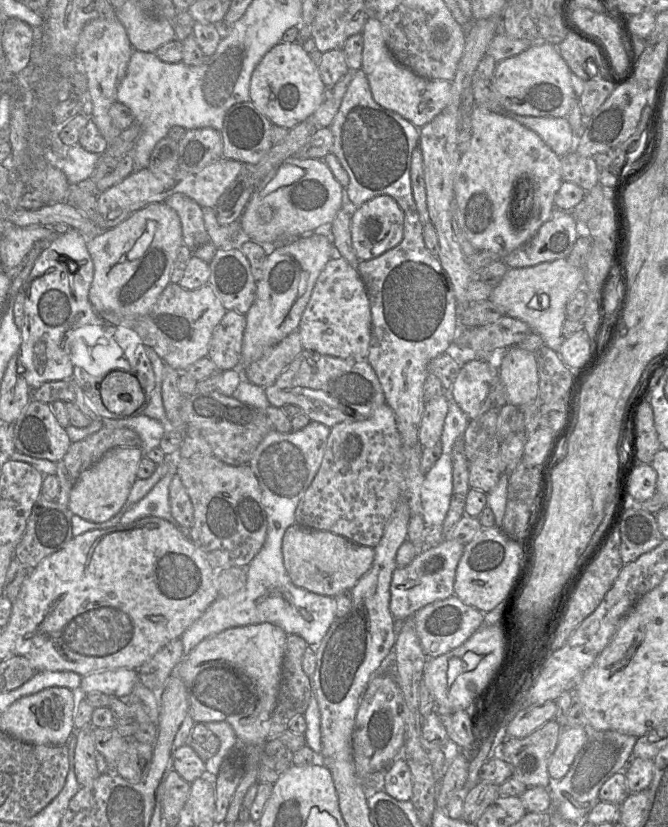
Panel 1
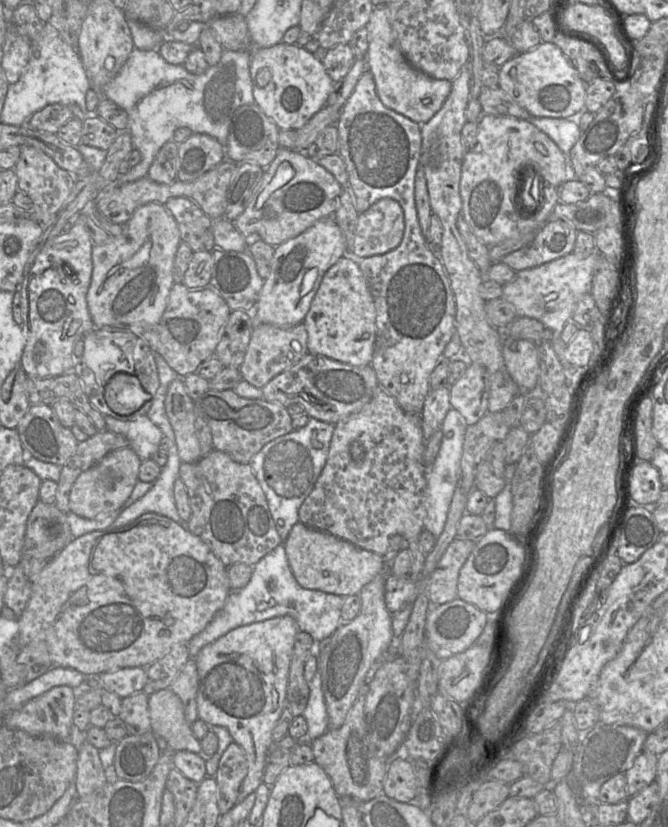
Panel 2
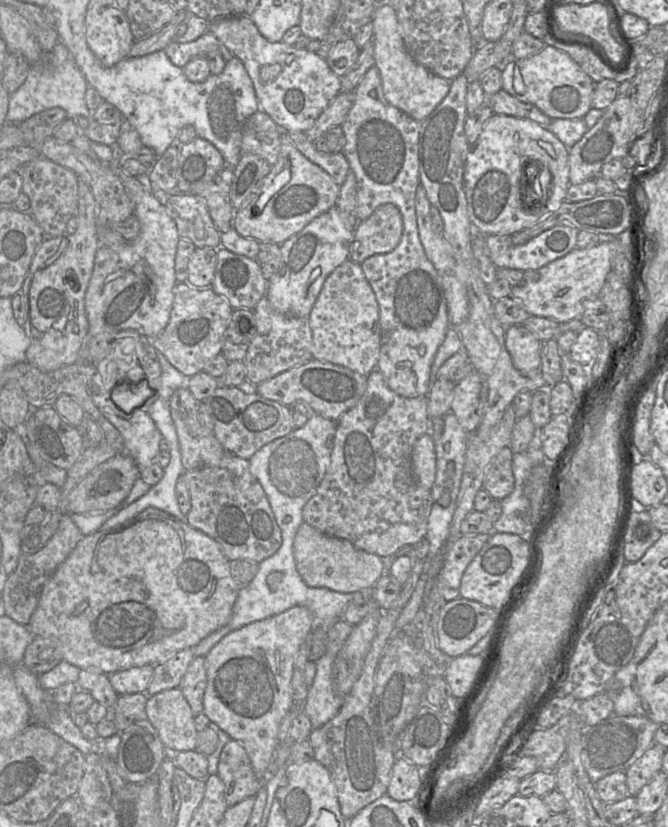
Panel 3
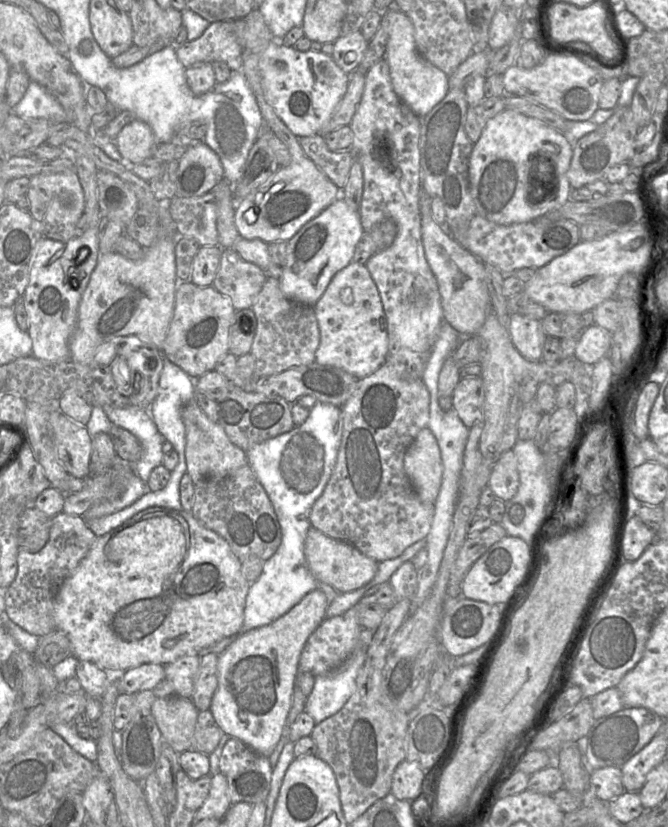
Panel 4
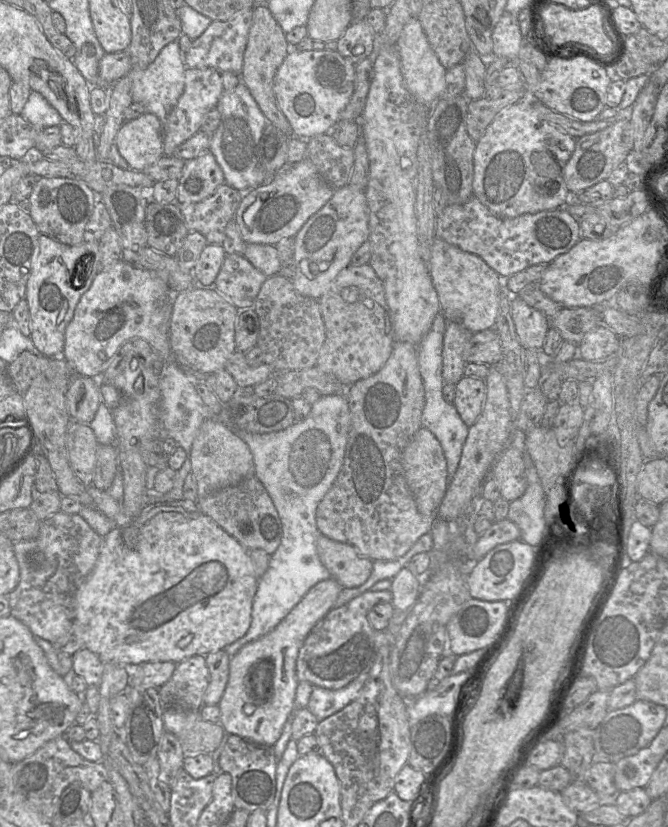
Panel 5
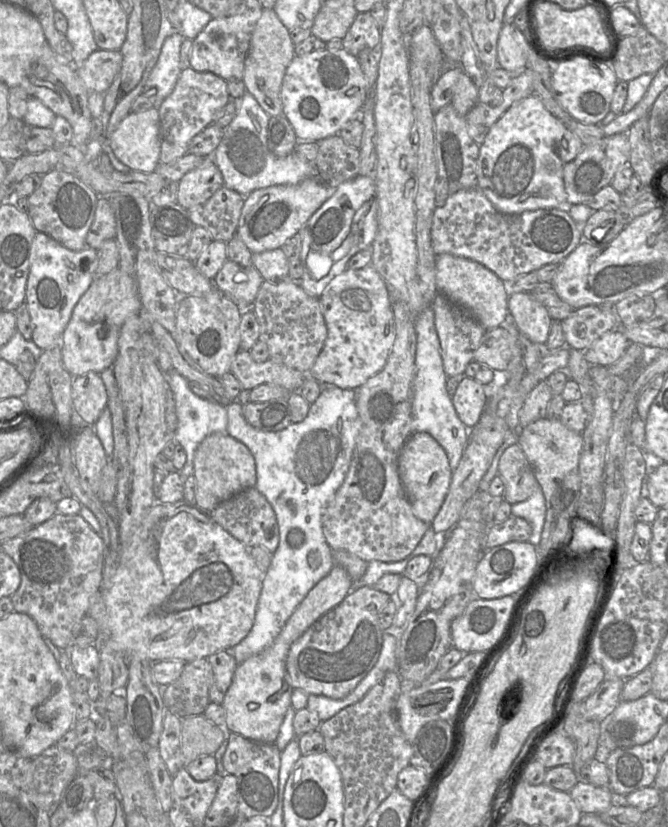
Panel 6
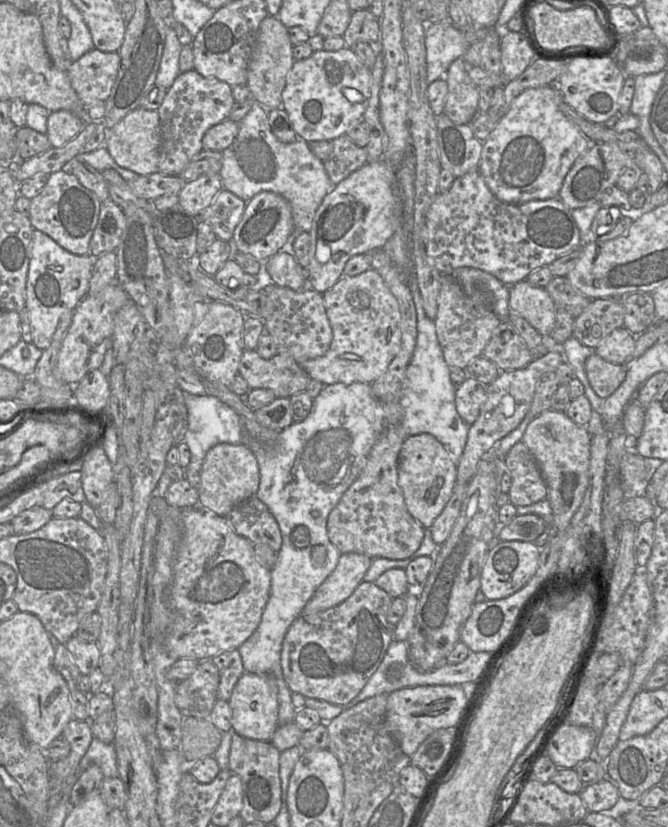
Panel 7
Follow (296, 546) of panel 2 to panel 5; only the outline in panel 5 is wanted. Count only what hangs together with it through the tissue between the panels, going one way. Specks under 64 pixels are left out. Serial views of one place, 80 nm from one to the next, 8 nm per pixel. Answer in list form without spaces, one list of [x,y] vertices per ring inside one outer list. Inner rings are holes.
[[[319,534],[316,546],[320,561],[330,572],[331,576],[336,579],[343,588],[358,587],[364,584],[370,577],[373,561],[361,555],[352,545]]]

